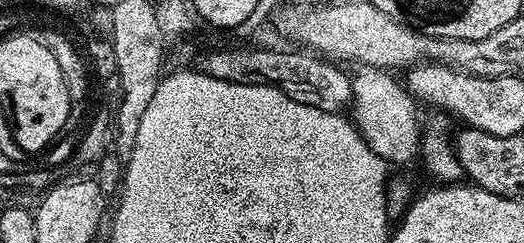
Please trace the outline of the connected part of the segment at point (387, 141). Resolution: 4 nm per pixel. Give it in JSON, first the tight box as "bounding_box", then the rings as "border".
{"bounding_box":[350,67,422,163],"border":[[[382,67],[355,68],[351,76],[352,101],[350,104],[351,122],[355,123],[360,136],[378,153],[378,157],[396,163],[408,163],[420,154],[422,127],[416,124],[417,100],[412,98],[407,88],[400,84]]]}

